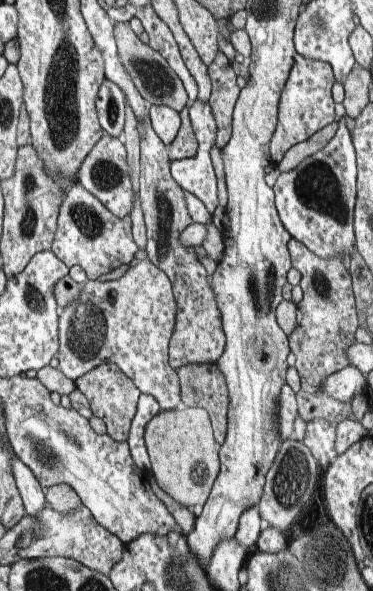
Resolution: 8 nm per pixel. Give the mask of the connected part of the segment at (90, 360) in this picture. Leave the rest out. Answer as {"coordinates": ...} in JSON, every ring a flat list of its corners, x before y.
{"coordinates":[[145,258,132,264,127,273,116,280,101,282,89,280,83,285,80,296,63,308,59,335,62,349,59,350,59,370,68,380,75,381,101,365,103,362,116,363,144,394,157,400,161,410,174,410,182,406,181,383,178,371,168,362,168,346,176,327,179,307,174,295,173,282,162,268]]}

